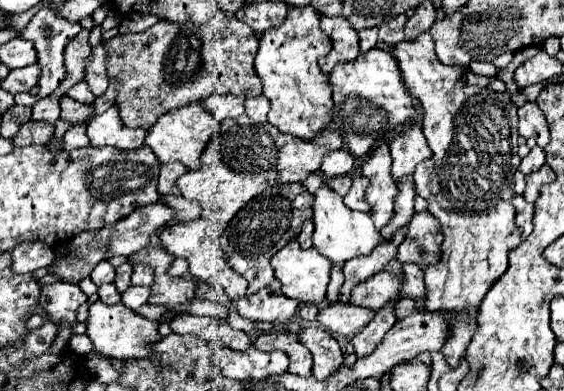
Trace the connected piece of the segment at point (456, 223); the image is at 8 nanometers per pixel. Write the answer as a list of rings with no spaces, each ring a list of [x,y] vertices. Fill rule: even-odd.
[[[429,33],[421,35],[417,43],[401,41],[393,53],[399,61],[409,93],[423,109],[423,133],[433,151],[433,157],[419,163],[413,173],[417,195],[427,199],[427,211],[439,221],[443,233],[439,263],[421,267],[427,285],[423,311],[455,311],[457,317],[451,317],[449,335],[445,347],[441,347],[447,363],[455,369],[459,367],[459,361],[477,327],[477,309],[483,297],[487,295],[489,287],[507,271],[507,253],[521,243],[521,229],[515,225],[515,211],[511,205],[515,193],[513,173],[521,163],[521,157],[517,155],[517,107],[511,103],[509,93],[497,93],[491,87],[467,85],[465,67],[445,67],[435,55],[433,39]]]

